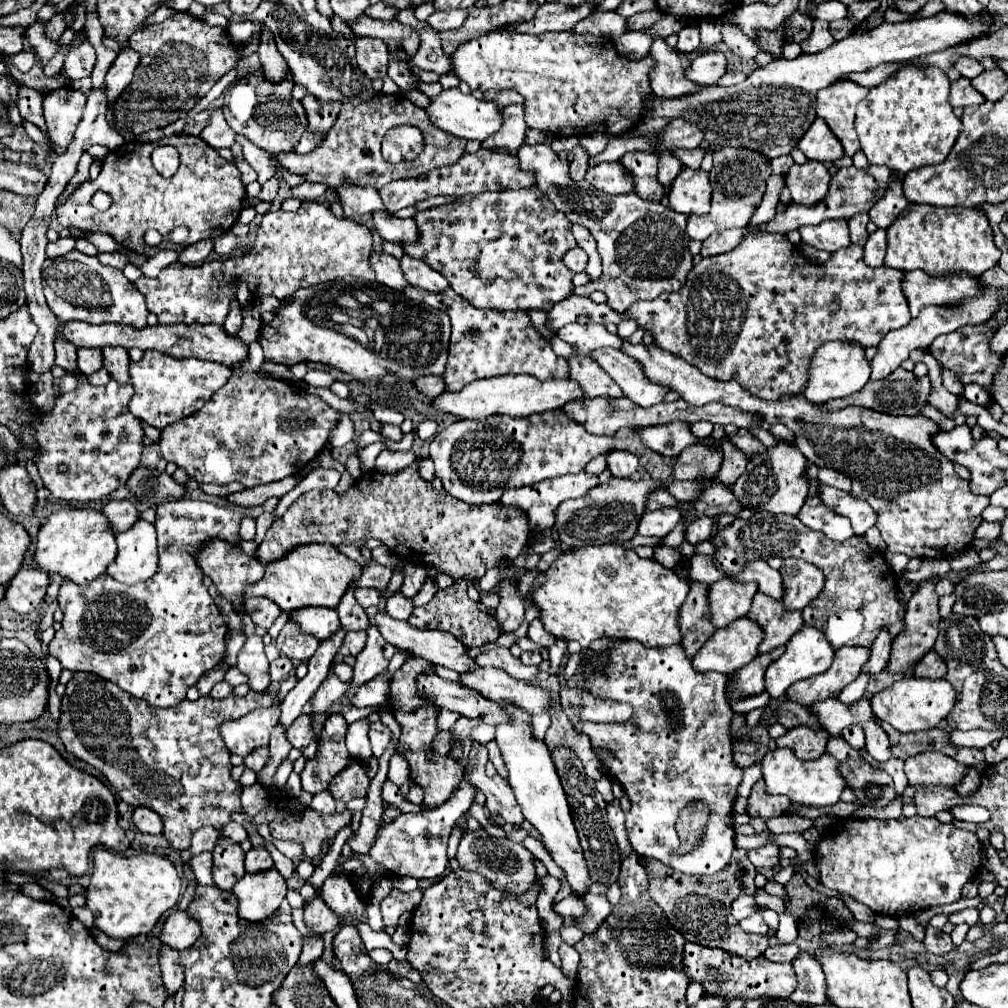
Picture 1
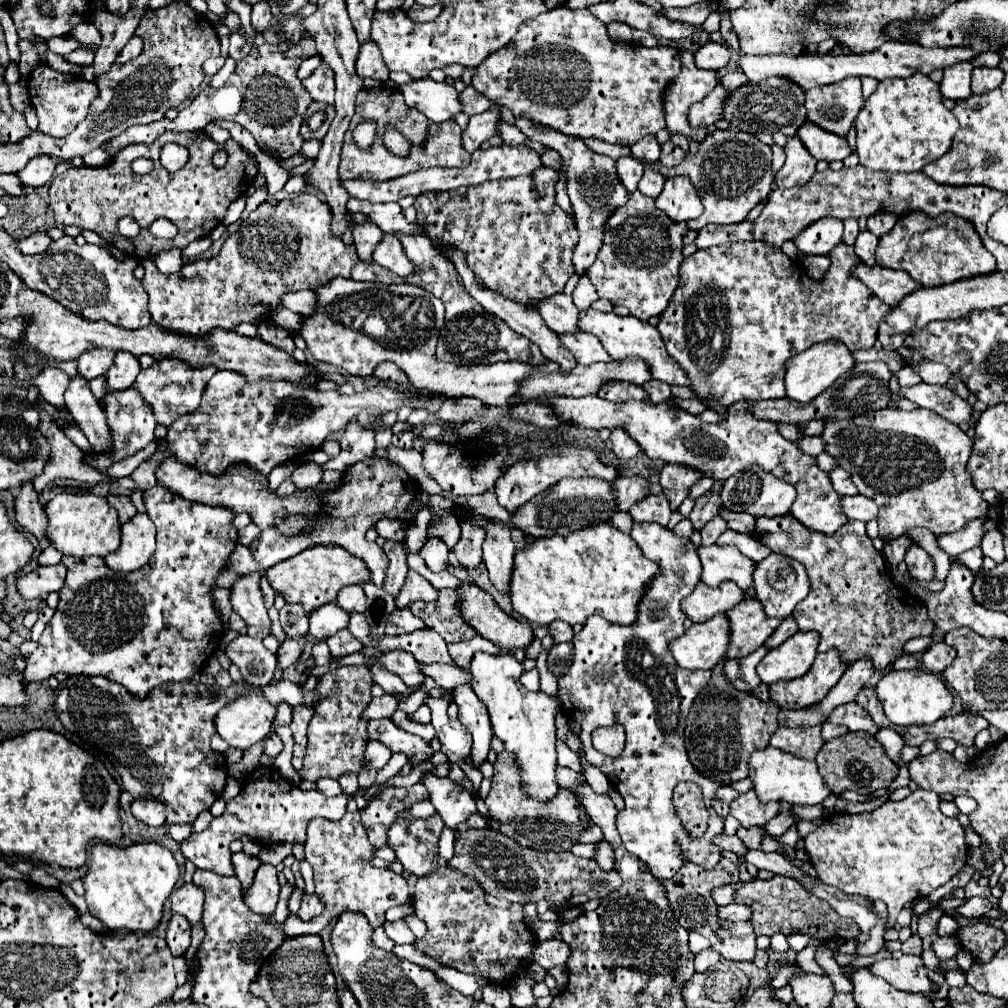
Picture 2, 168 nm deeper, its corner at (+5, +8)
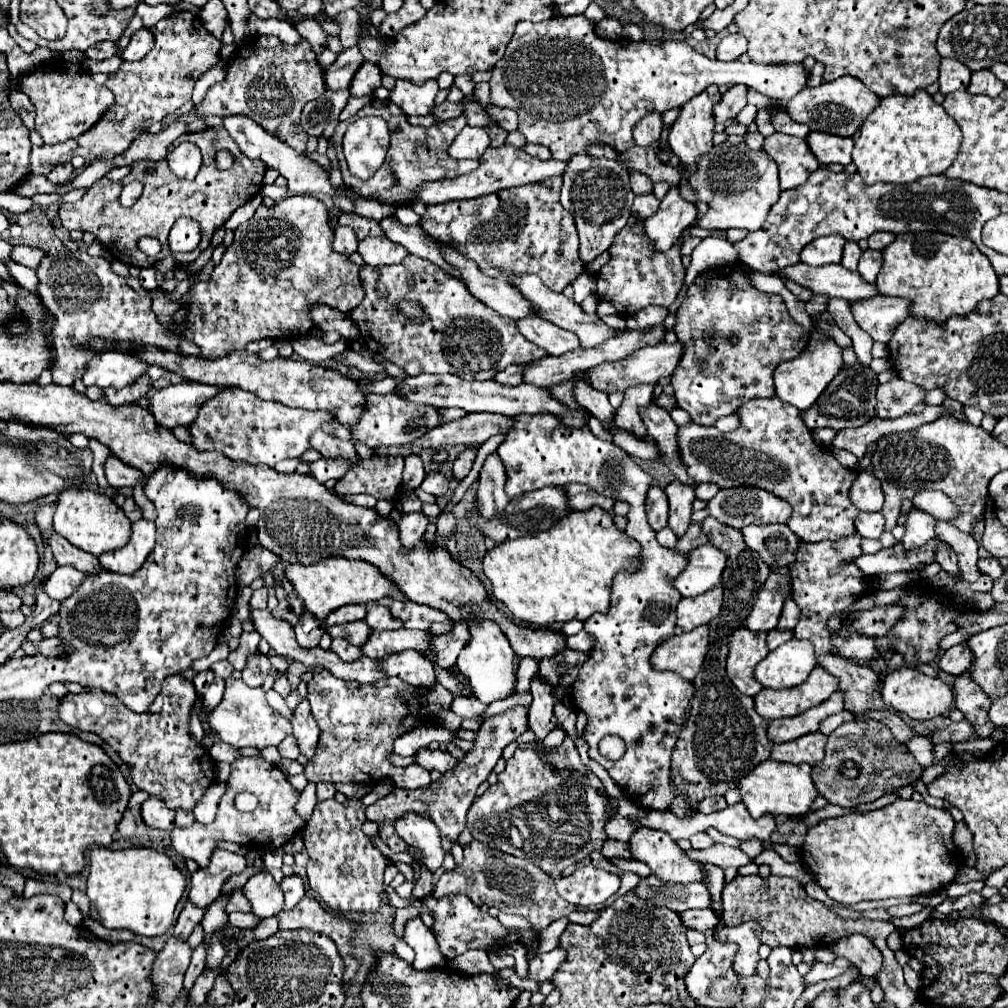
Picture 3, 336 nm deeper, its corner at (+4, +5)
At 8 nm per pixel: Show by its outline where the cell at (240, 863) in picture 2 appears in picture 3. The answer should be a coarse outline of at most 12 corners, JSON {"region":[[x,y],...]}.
{"region":[[241,890],[231,892],[225,912],[251,912]]}

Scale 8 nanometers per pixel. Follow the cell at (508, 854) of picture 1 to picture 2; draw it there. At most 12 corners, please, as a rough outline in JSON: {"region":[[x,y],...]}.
{"region":[[456,833],[448,865],[496,899],[566,909],[622,883],[592,859]]}

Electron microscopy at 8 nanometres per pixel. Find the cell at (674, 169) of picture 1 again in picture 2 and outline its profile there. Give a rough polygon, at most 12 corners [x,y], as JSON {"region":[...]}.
{"region":[[646,167],[638,189],[656,199],[664,187],[658,167]]}

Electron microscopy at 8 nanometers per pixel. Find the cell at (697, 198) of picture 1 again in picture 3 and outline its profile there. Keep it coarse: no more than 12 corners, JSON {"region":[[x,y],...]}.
{"region":[[669,188],[643,222],[655,252],[667,252],[697,218],[679,188]]}

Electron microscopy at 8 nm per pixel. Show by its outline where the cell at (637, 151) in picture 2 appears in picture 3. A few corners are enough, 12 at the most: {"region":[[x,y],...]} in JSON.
{"region":[[661,114],[641,118],[633,128],[639,146],[649,146],[663,130]]}

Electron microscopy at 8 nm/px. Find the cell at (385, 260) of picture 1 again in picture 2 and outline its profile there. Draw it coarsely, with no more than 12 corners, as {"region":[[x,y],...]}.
{"region":[[372,223],[356,225],[354,245],[360,261],[372,263],[372,251],[384,233]]}

